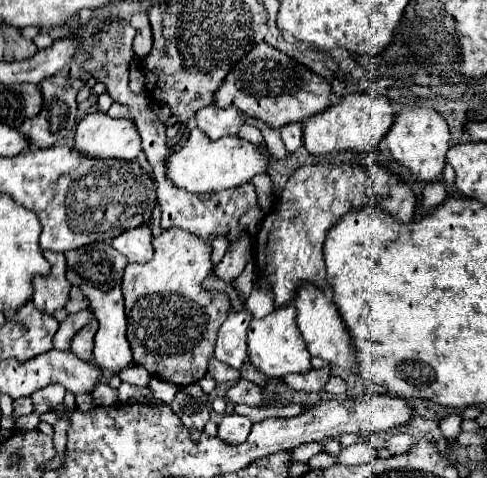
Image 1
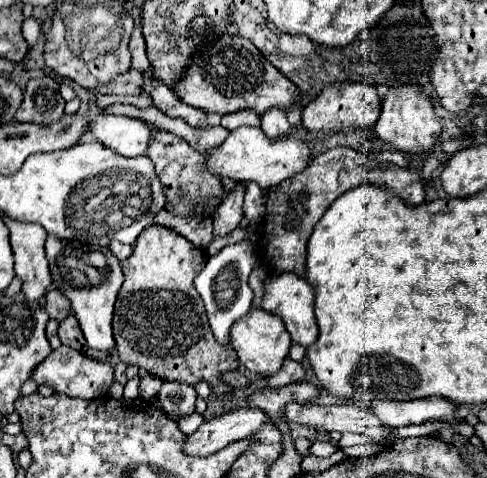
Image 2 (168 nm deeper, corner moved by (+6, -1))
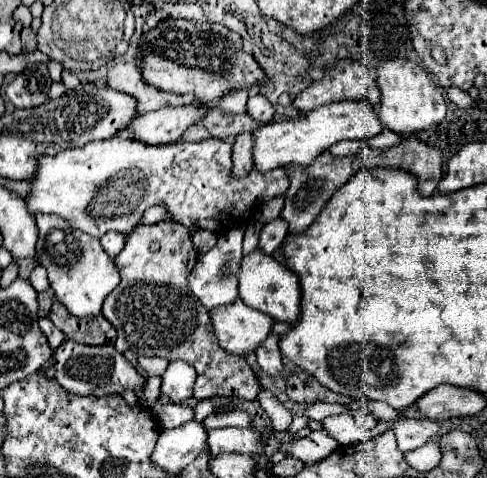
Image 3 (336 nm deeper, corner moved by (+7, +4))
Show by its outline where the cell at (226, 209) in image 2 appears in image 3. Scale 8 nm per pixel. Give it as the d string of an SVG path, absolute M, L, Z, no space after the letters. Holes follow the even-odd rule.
M240 133L236 137L234 149L232 149L232 175L244 177L254 169L252 163L252 137L250 133Z

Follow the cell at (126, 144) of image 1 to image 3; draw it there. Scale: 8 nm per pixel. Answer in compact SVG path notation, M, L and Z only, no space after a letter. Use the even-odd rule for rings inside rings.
M182 105L164 107L152 113L136 115L128 125L128 137L146 145L168 145L182 137L182 133L202 119L202 105Z

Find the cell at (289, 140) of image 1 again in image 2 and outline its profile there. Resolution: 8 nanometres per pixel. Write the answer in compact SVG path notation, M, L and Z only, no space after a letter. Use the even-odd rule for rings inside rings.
M277 108L277 110L269 110L261 116L261 130L269 136L269 138L279 138L283 134L287 134L291 130L289 122L287 122L287 114L285 110Z

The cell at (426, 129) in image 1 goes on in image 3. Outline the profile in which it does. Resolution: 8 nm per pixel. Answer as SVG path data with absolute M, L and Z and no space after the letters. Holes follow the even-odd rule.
M388 59L378 67L378 87L382 93L378 117L386 129L396 133L412 133L436 125L446 115L446 99L430 75L404 59Z

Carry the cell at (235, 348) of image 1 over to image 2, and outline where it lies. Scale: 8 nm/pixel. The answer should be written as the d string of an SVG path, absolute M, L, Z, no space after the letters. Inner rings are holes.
M251 242L229 244L221 252L211 256L207 260L205 268L193 280L193 286L195 286L195 290L199 292L199 296L201 296L201 300L205 304L213 334L223 344L229 344L229 330L231 330L233 322L239 320L241 316L245 316L249 312L249 308L251 308L253 290L247 286L247 276L253 270L255 264L257 264L255 244L251 244Z

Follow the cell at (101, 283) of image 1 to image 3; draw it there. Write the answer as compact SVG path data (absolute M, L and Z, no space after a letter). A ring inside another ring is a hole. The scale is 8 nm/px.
M36 215L36 223L40 231L36 245L38 261L48 271L48 281L56 293L56 299L78 319L100 315L104 299L120 283L120 273L114 265L114 259L102 249L98 239L92 239L86 233L72 231L70 241L68 223L56 215Z

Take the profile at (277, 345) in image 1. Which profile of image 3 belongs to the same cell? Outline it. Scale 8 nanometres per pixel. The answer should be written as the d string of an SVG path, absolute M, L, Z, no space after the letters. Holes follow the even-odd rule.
M236 301L210 311L220 347L232 355L252 355L272 333L274 319L262 311Z

